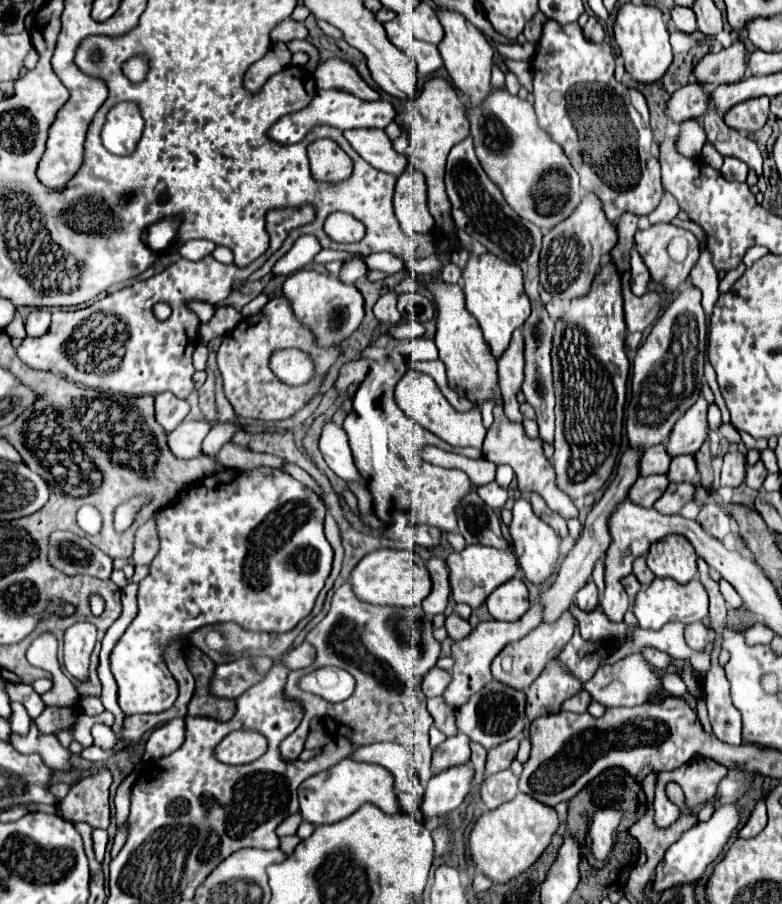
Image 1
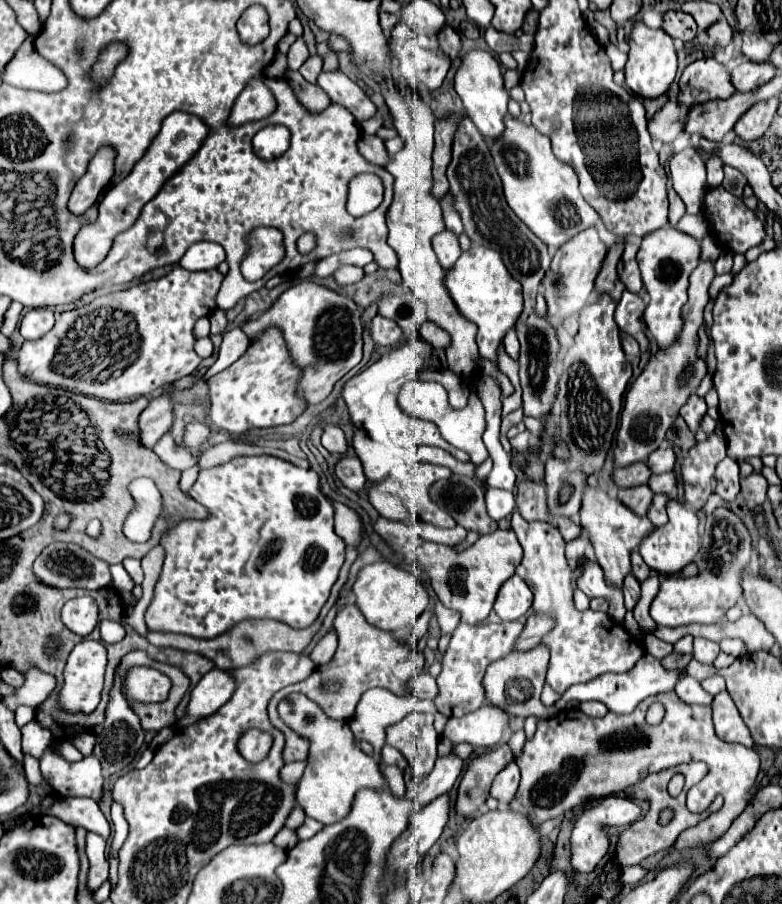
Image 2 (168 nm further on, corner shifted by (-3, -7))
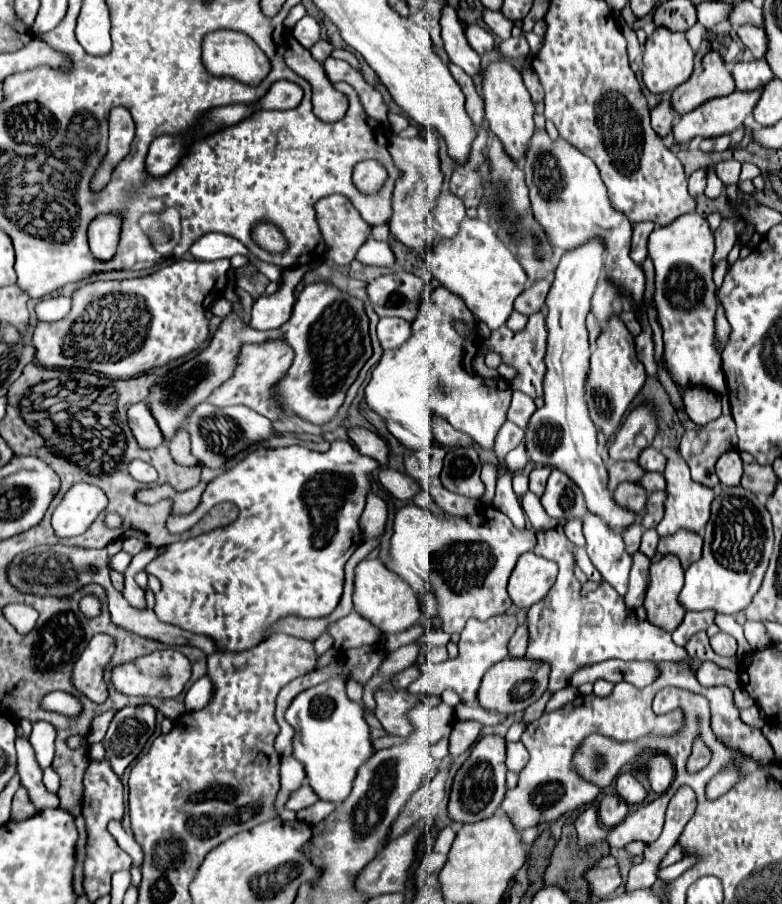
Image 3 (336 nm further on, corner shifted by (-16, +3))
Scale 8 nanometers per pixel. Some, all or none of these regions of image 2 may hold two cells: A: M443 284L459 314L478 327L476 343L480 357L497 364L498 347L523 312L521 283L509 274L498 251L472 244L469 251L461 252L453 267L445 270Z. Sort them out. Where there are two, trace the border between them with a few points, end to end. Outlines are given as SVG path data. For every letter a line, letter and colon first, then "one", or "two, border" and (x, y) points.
A: one

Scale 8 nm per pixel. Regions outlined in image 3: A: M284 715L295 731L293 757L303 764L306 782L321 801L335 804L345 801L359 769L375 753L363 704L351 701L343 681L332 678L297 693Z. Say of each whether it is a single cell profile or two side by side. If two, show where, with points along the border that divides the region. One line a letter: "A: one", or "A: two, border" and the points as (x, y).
A: one

